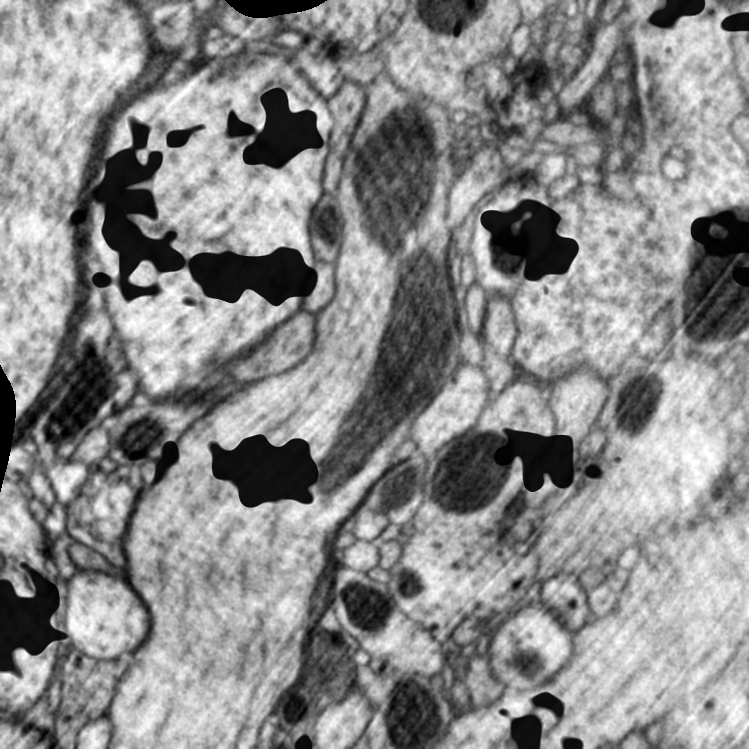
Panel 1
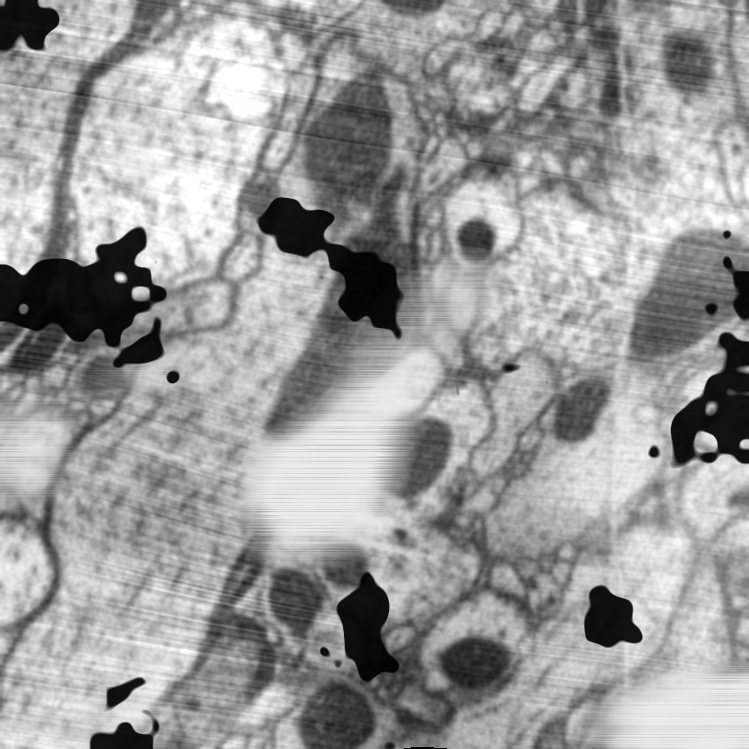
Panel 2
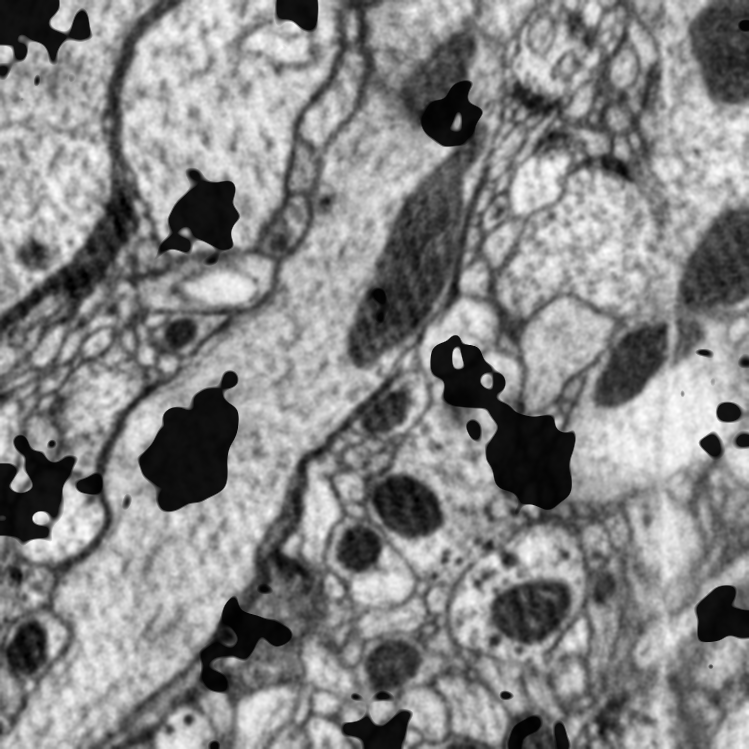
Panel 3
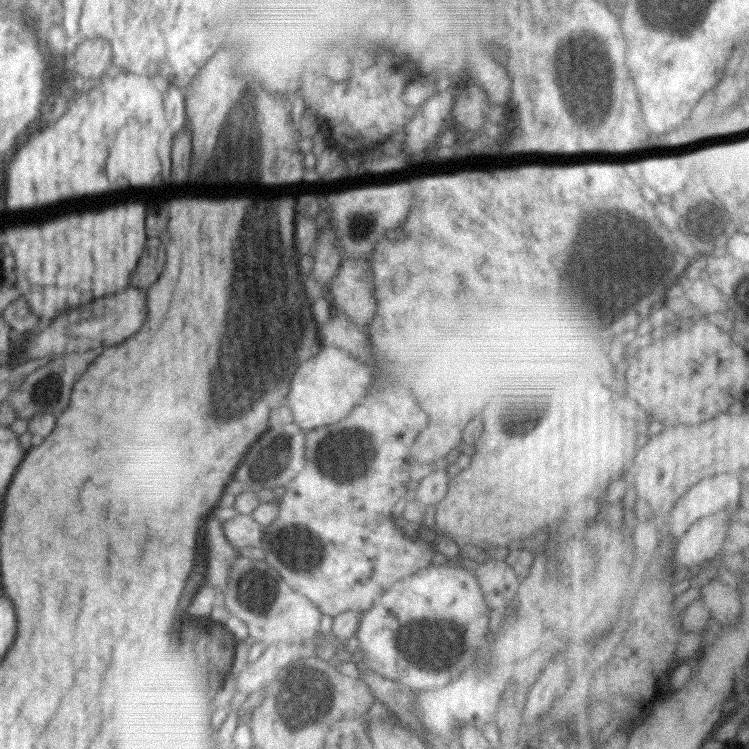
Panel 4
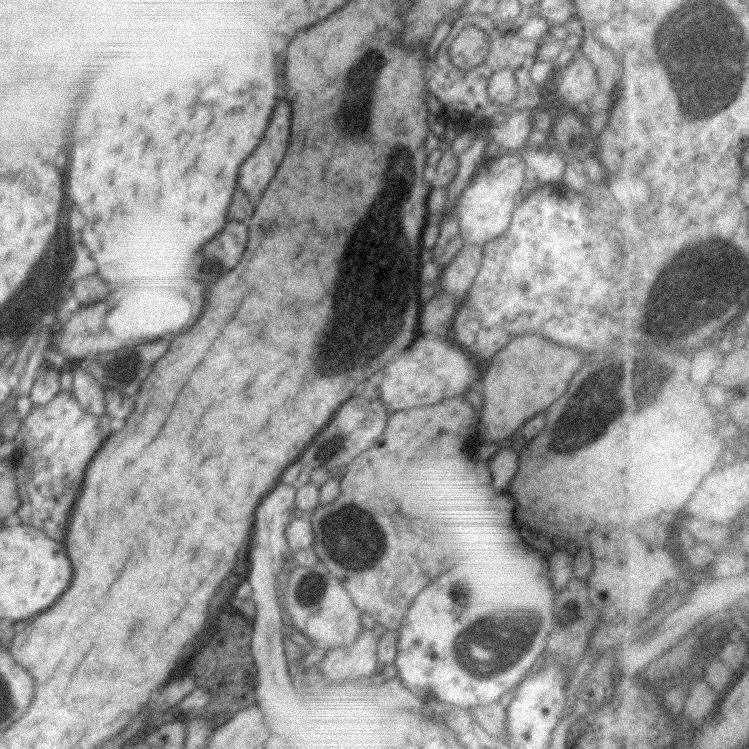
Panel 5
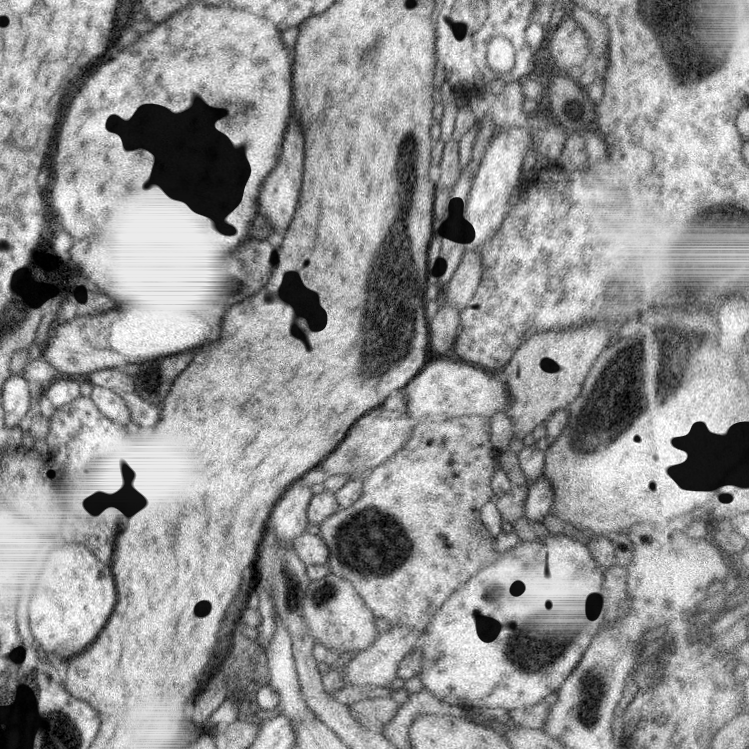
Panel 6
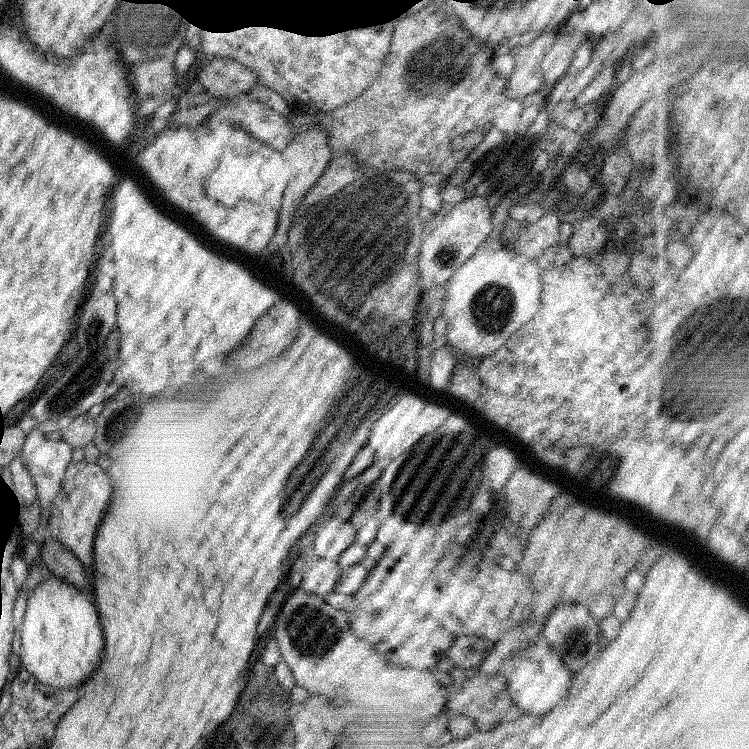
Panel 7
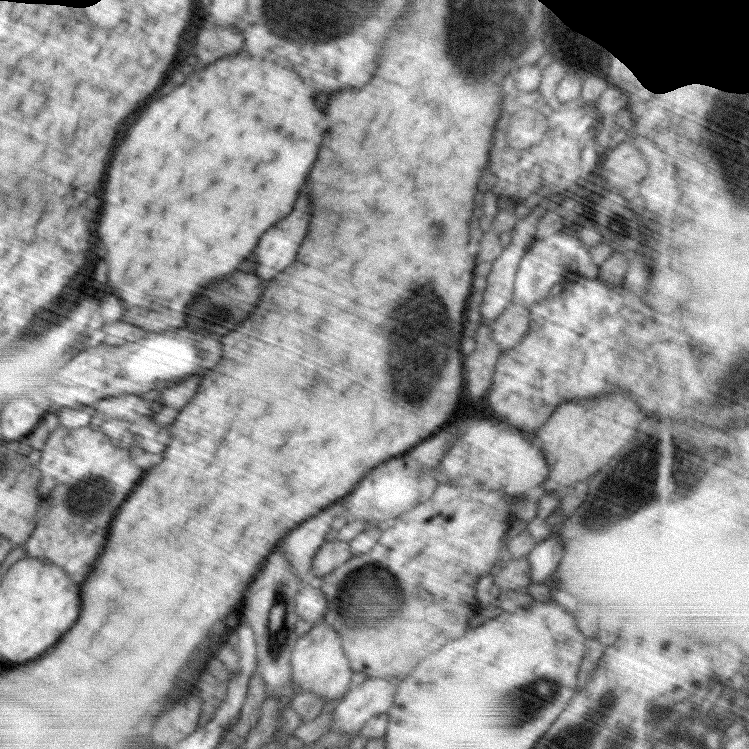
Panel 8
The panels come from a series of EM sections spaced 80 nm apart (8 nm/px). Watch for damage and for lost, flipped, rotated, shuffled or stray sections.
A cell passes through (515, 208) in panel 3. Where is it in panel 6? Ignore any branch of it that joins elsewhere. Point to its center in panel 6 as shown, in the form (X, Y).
(488, 203)

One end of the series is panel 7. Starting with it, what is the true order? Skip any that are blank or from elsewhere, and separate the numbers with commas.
7, 1, 2, 4, 3, 5, 6, 8

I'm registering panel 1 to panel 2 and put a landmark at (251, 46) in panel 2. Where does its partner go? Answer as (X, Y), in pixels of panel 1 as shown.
(288, 77)

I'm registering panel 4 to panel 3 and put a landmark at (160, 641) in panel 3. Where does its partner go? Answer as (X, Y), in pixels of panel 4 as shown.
(79, 735)

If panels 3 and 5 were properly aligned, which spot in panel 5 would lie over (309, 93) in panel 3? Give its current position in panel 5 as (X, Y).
(251, 139)

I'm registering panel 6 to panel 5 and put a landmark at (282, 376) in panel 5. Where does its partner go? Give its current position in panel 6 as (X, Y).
(304, 396)

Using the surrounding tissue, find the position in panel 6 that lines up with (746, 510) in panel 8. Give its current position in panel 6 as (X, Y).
(735, 404)

